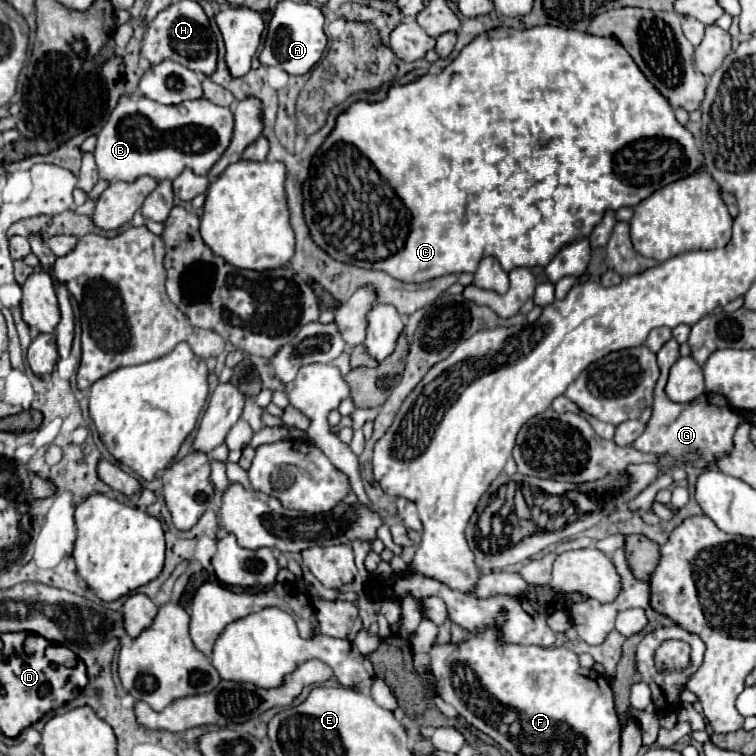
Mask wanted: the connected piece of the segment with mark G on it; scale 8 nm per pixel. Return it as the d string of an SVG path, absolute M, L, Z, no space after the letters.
M669 340L659 352L657 352L657 362L660 368L660 377L654 388L654 401L652 414L645 426L645 432L633 442L633 448L639 452L653 452L653 454L669 454L675 460L685 462L687 466L693 468L705 468L717 462L719 458L731 454L733 450L733 434L737 426L741 424L741 418L731 406L727 406L727 400L719 394L703 394L695 398L689 404L677 404L671 402L665 396L665 385L671 366L679 359L680 351L677 340Z

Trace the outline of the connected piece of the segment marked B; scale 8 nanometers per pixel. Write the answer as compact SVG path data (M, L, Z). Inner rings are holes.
M123 96L117 108L111 112L107 124L97 136L97 148L95 148L95 164L99 170L99 176L107 182L123 180L123 182L135 182L139 176L151 176L155 180L175 180L183 168L195 170L195 174L209 174L213 164L221 158L221 154L227 150L233 136L233 112L231 108L221 108L205 98L189 100L179 106L159 106L157 102L151 102L149 98L133 100L129 96Z

